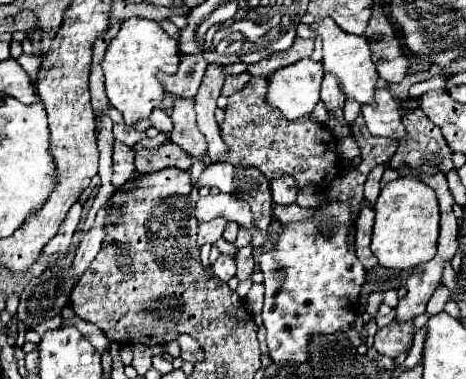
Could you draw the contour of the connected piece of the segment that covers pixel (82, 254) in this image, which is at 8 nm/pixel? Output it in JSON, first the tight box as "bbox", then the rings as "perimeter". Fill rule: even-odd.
{"bbox":[74,201,110,277],"perimeter":[[[110,201],[98,211],[96,215],[96,223],[94,227],[84,233],[80,245],[78,245],[78,251],[76,251],[76,257],[74,257],[74,273],[76,277],[80,277],[92,263],[92,259],[98,255],[100,251],[100,245],[102,245],[102,239],[106,235],[106,227],[104,227],[104,221],[106,221],[106,213],[108,213],[108,207],[110,207]]]}

